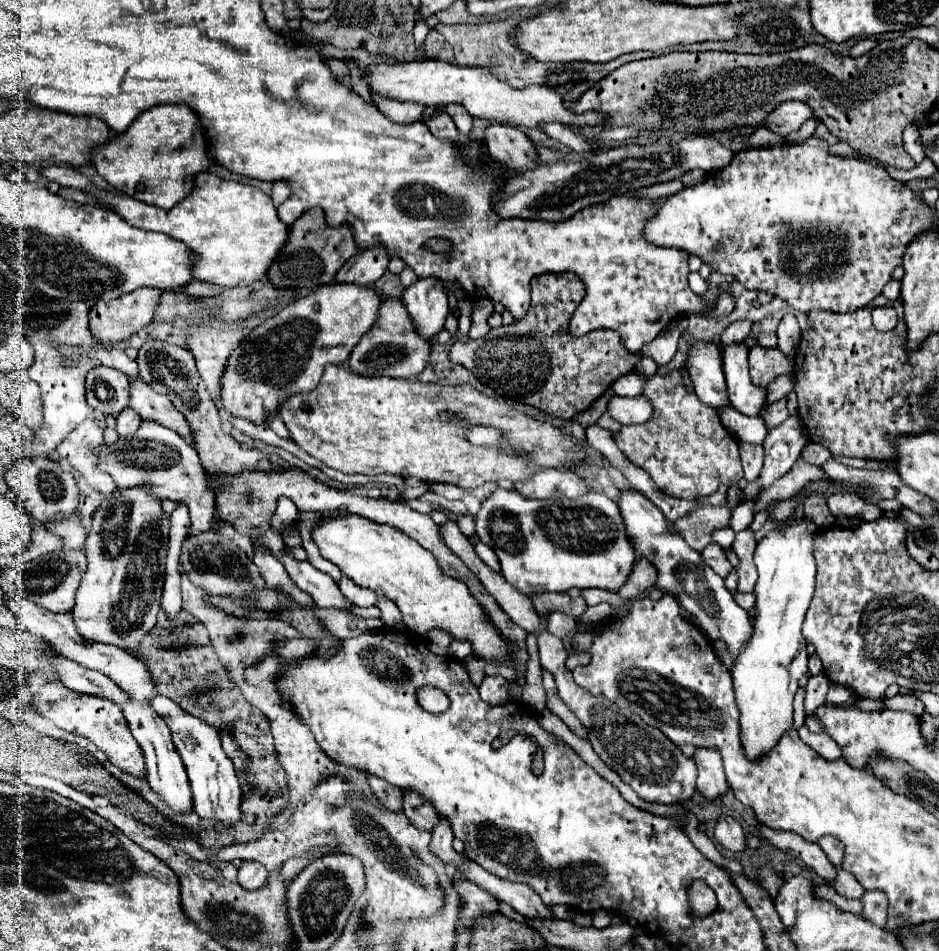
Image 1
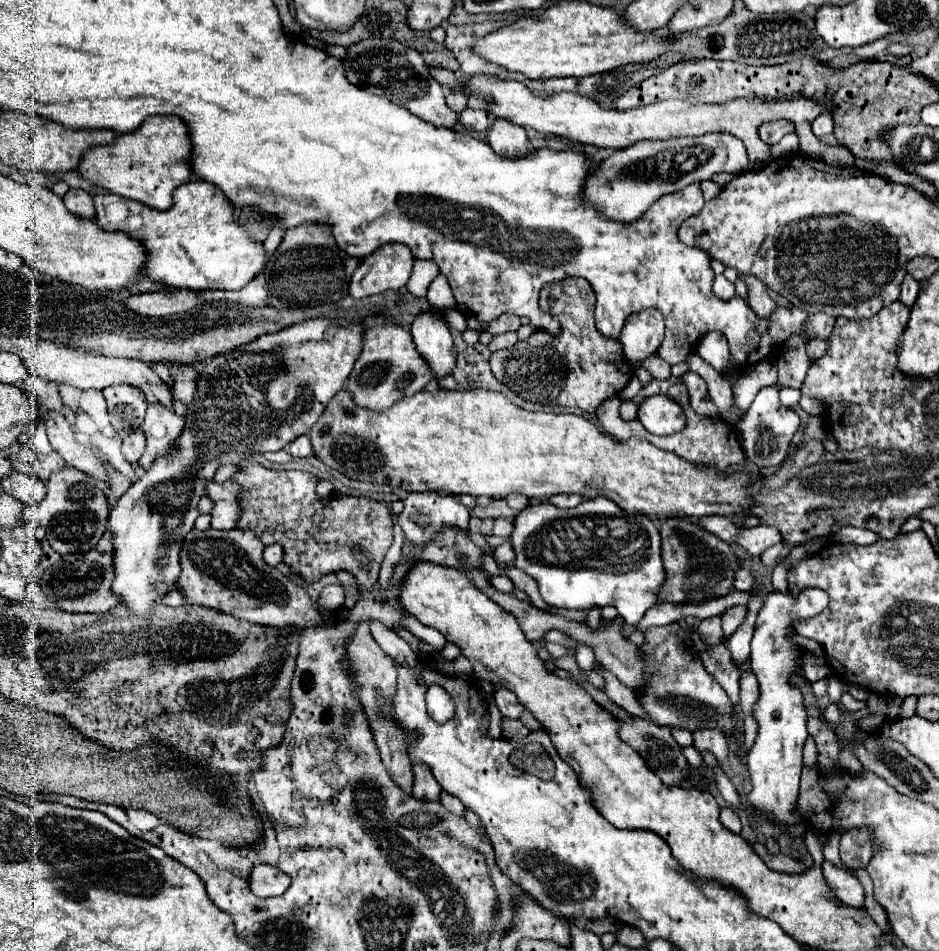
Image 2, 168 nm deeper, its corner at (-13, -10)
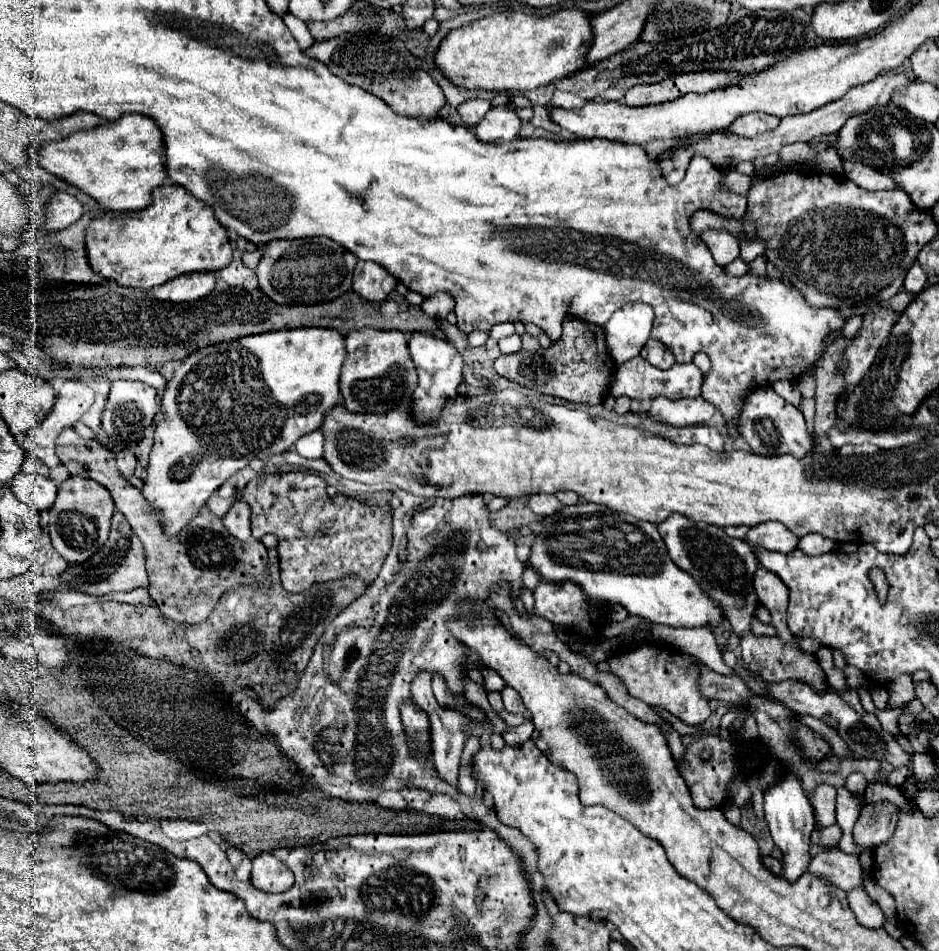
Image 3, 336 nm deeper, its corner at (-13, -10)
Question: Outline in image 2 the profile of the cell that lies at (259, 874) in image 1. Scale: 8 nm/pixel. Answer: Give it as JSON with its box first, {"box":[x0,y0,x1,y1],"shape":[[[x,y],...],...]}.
{"box":[249,864,291,898],"shape":[[[257,864],[251,870],[249,876],[249,888],[255,896],[269,898],[269,896],[281,896],[291,884],[291,878],[281,872],[277,866],[269,864]]]}

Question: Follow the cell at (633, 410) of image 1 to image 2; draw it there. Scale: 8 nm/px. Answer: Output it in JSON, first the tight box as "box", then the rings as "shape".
{"box":[639,394,685,434],"shape":[[[667,394],[649,396],[639,406],[639,420],[651,434],[673,434],[685,428],[685,412],[679,402]]]}

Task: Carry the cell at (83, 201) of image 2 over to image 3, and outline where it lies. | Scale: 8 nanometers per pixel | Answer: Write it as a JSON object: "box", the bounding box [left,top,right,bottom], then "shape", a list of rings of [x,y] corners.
{"box":[45,192,83,232],"shape":[[[57,192],[49,200],[47,210],[49,210],[49,216],[47,216],[45,228],[49,228],[49,232],[59,232],[83,216],[83,204],[67,192]]]}

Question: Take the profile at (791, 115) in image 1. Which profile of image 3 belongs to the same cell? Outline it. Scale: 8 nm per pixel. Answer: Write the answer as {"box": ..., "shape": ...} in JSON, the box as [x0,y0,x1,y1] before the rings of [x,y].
{"box":[727,114,779,138],"shape":[[[745,114],[741,118],[737,118],[729,128],[727,132],[733,132],[733,134],[739,134],[739,136],[745,136],[745,138],[753,138],[753,136],[759,136],[759,134],[765,134],[773,128],[777,128],[779,120],[775,116],[769,116],[769,114]]]}

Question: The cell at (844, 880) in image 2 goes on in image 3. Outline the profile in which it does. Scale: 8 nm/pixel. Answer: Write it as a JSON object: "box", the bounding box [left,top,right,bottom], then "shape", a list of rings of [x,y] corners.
{"box":[847,888,883,928],"shape":[[[853,888],[847,892],[847,900],[849,906],[853,910],[853,914],[857,916],[857,920],[867,926],[867,928],[881,928],[883,926],[883,910],[867,896],[867,892],[863,888]]]}

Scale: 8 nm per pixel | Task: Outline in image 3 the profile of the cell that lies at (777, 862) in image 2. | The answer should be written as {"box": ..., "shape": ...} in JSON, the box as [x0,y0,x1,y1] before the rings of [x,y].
{"box":[807,846,861,892],"shape":[[[837,846],[817,852],[811,858],[807,872],[813,872],[815,876],[825,876],[831,884],[845,892],[861,886],[861,866],[857,856],[845,854]]]}

